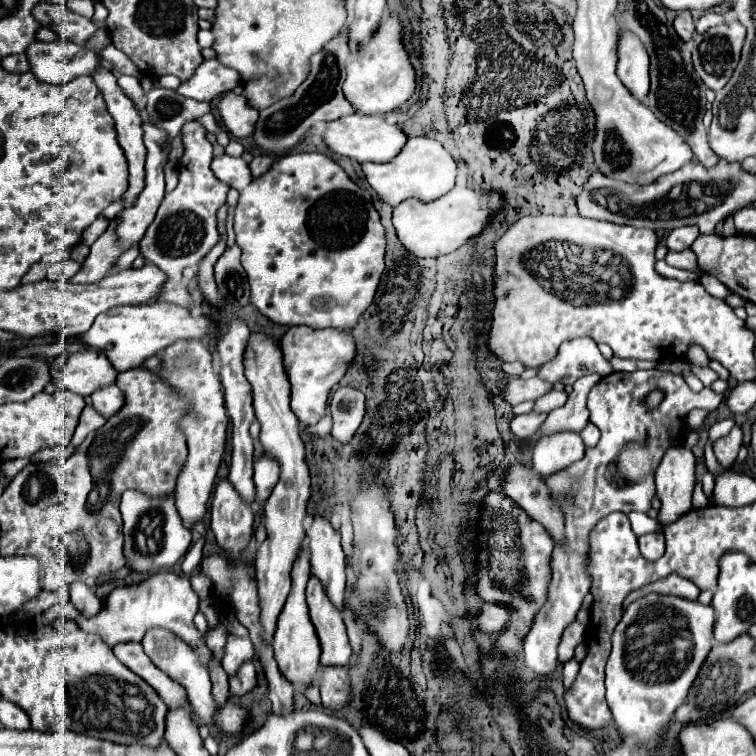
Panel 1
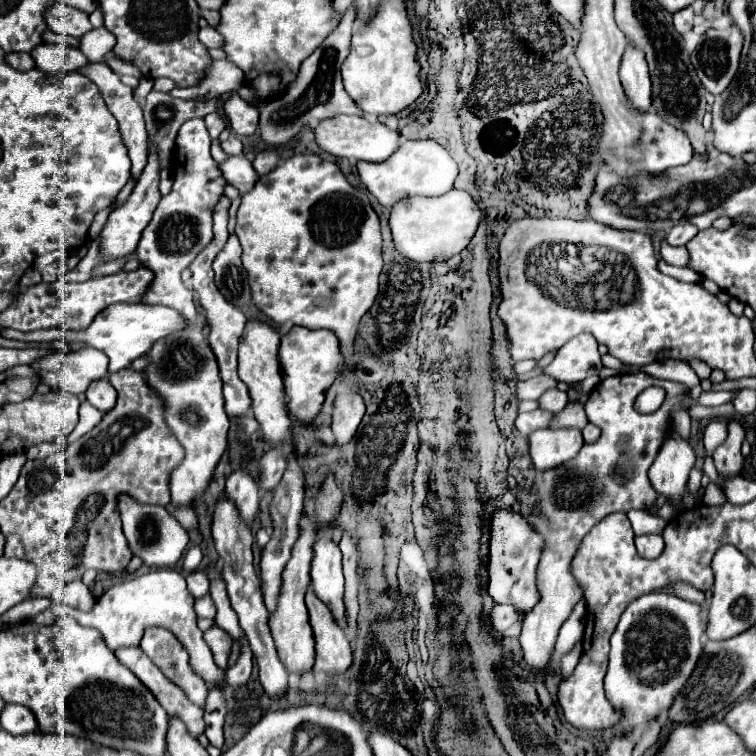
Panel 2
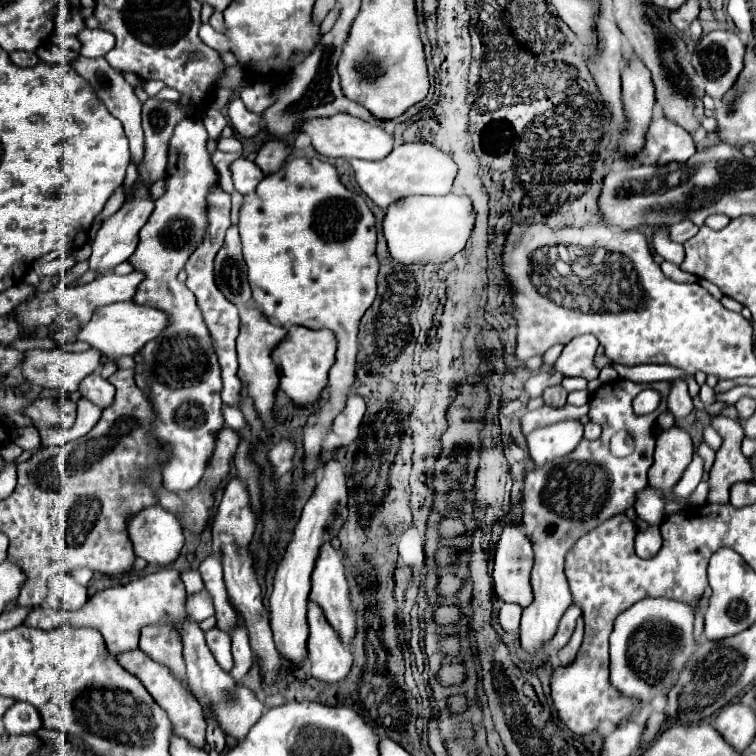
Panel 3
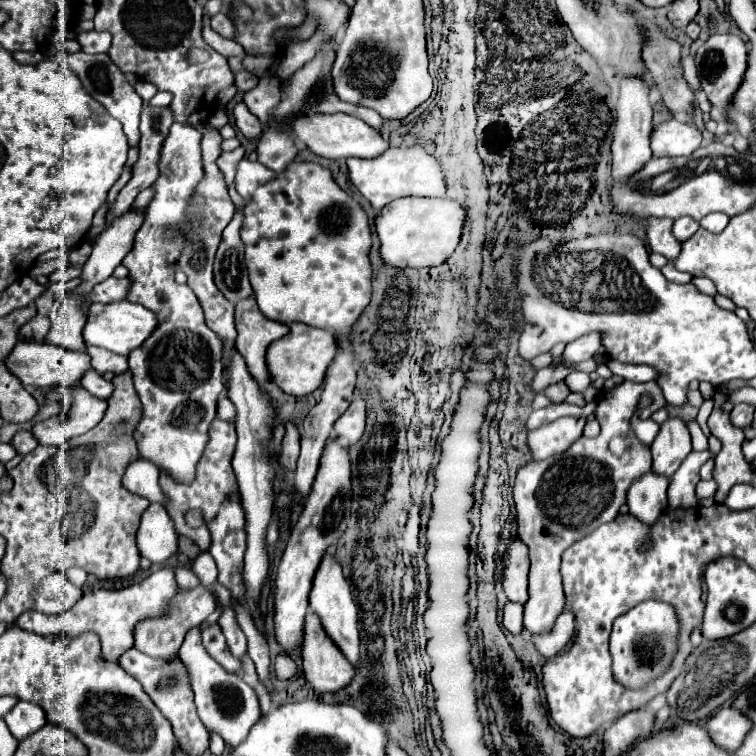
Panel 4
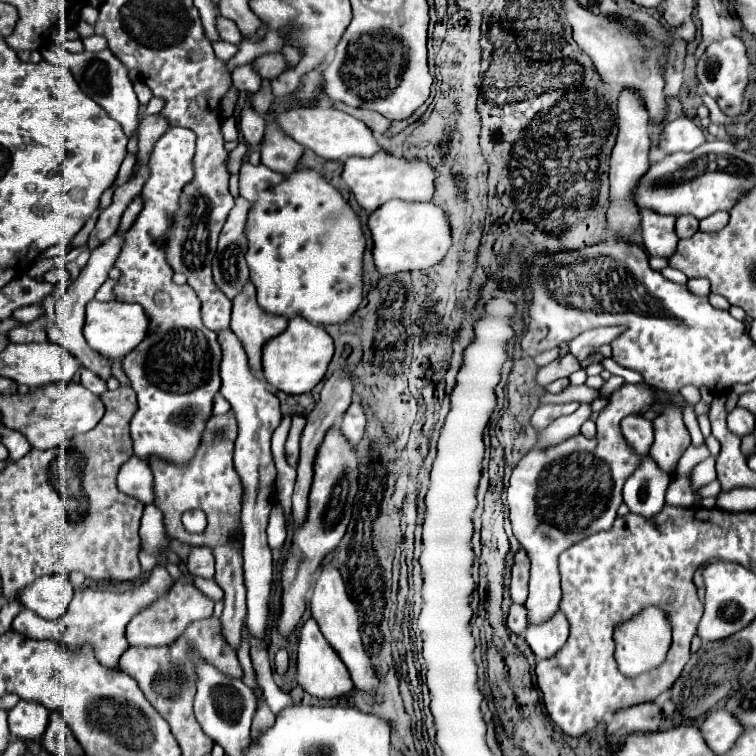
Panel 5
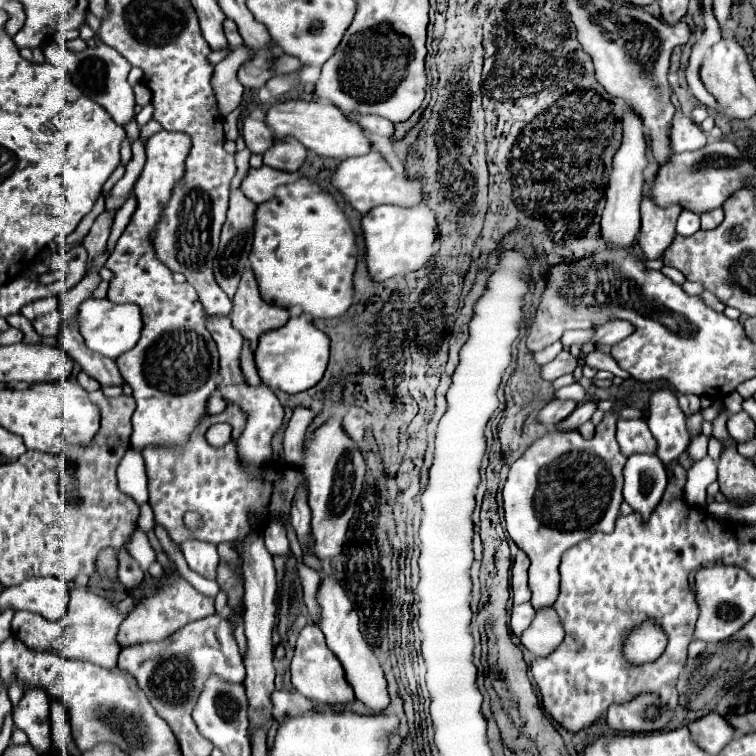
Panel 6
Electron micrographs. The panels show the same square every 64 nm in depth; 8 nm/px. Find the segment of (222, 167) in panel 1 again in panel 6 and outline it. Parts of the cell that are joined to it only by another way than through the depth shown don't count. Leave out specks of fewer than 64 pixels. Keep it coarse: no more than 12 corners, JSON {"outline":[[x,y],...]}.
{"outline":[[268,166],[250,168],[240,190],[254,204],[266,202],[272,190],[290,184],[298,174]]}

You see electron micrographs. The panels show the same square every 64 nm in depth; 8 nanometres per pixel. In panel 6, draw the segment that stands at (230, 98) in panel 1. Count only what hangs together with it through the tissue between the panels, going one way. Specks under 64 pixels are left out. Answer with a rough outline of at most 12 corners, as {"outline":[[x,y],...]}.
{"outline":[[246,116],[242,136],[254,154],[272,146],[272,132],[264,120]]}

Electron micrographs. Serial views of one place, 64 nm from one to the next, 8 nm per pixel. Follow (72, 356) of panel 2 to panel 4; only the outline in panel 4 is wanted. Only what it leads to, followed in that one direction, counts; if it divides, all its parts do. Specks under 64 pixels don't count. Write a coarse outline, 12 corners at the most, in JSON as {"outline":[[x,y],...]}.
{"outline":[[18,342],[6,366],[24,386],[74,388],[90,354]]}

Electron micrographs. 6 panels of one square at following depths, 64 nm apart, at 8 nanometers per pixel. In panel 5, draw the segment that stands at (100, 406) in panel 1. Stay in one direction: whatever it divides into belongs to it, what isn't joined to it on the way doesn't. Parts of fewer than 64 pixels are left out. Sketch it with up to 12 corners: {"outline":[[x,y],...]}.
{"outline":[[88,368],[80,372],[80,384],[94,394],[108,390],[96,372]]}

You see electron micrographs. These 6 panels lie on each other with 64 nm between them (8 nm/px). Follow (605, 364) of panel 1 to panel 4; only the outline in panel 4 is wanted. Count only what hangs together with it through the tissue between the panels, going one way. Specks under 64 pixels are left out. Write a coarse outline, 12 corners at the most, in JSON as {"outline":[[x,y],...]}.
{"outline":[[600,334],[580,336],[564,350],[562,360],[578,364],[600,348]]}

